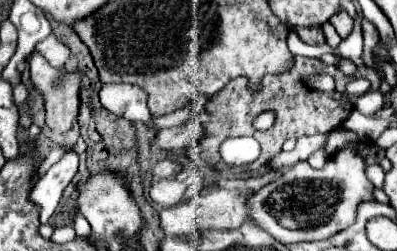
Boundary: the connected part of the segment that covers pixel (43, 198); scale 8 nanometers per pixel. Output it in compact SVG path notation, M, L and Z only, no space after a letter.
M68 150L40 180L34 182L34 186L28 192L28 198L32 204L40 208L40 222L46 224L48 218L58 208L58 202L62 198L64 188L70 184L72 176L79 167L78 154L74 150Z

